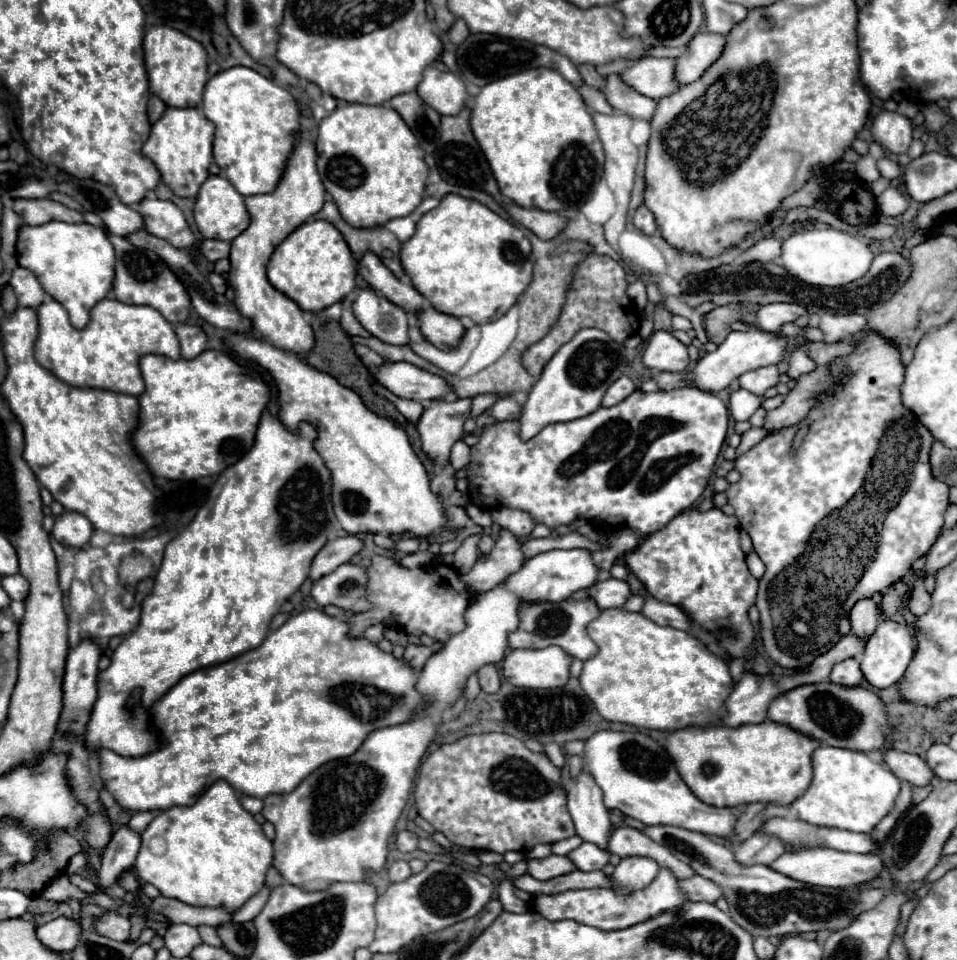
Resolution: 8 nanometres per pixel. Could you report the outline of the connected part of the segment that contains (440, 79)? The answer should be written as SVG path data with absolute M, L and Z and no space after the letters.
M429 66L423 72L423 82L417 86L425 104L431 104L439 114L455 114L465 106L467 88L465 82L453 72L441 72Z

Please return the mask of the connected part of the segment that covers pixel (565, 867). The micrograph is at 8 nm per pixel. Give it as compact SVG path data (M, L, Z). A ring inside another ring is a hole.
M555 854L543 860L527 860L527 862L529 862L529 874L537 880L551 880L577 870L567 856L555 856Z

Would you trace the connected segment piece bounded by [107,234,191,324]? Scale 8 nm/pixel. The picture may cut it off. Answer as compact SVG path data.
M107 234L107 238L111 240L115 254L117 254L115 282L113 282L115 298L125 304L151 306L151 308L159 310L163 314L163 318L171 324L185 322L191 312L191 298L187 296L187 288L171 272L171 268L167 264L163 264L163 260L159 260L159 256L155 252L145 250L145 248L135 248L127 238L121 238L115 234Z

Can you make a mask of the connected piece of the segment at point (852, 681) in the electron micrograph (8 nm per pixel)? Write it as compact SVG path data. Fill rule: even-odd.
M847 658L839 664L835 664L835 668L831 670L829 680L835 684L843 684L843 686L857 686L863 678L863 672L859 668L859 660L857 658Z

